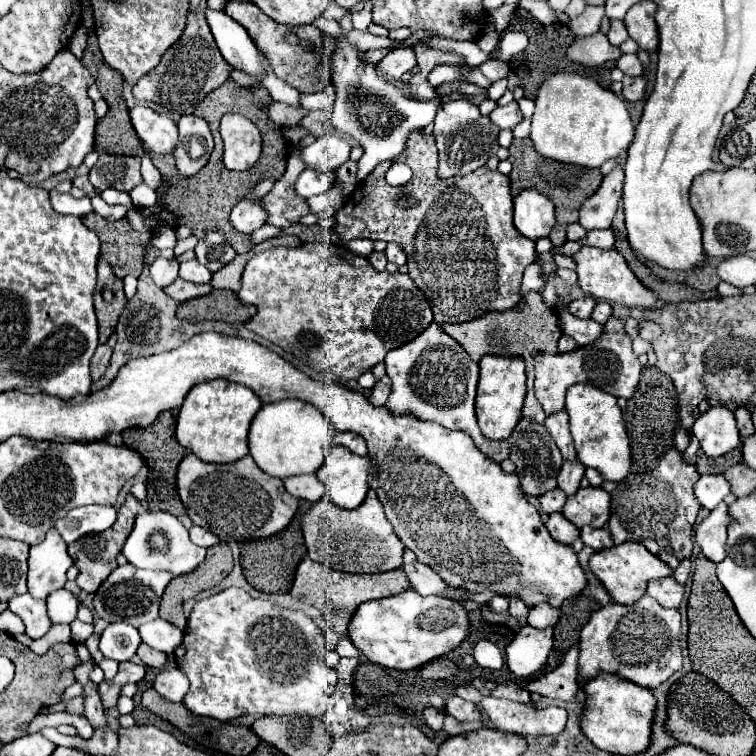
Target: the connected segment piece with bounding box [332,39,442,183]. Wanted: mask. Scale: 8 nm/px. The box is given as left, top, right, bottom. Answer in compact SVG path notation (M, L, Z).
M336 39L332 67L334 67L334 89L336 89L332 125L338 131L352 135L364 147L364 155L356 163L358 165L356 179L360 183L378 163L400 155L400 151L404 151L408 131L432 123L442 101L430 99L422 103L412 97L406 97L400 91L400 87L396 87L394 83L386 83L378 75L374 65L366 65L362 61L362 51L348 45L344 39Z

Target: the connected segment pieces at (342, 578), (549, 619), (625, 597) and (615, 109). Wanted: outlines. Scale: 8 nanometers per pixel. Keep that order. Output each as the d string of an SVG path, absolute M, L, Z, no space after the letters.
M304 559L298 569L296 569L296 577L290 589L290 595L294 599L300 599L308 605L314 605L316 609L322 611L322 615L326 617L328 625L332 627L332 631L344 635L346 627L352 619L352 613L356 611L356 607L364 601L370 599L382 599L382 597L390 597L392 593L402 593L410 587L406 575L402 569L392 569L392 571L384 571L384 573L342 573L330 567L324 567L312 559Z
M538 603L536 607L530 609L528 625L532 625L534 629L548 629L558 623L558 617L560 617L558 609L548 607L548 603Z
M634 541L614 545L604 551L596 551L590 557L590 569L604 583L604 587L610 591L612 599L622 605L636 603L646 593L646 585L650 579L672 575L672 569L664 561L660 561L656 555L652 555L642 543L634 543Z
M556 73L540 85L534 103L536 109L532 115L530 139L542 157L582 167L600 167L606 159L616 159L616 155L628 149L634 139L634 125L630 121L626 103L610 89L600 87L592 77L582 77L578 73Z

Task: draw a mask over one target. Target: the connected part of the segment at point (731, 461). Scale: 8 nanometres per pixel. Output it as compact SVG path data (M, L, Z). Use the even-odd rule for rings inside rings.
M734 449L724 457L708 457L708 455L700 453L700 457L696 459L696 467L698 467L698 473L702 473L702 475L704 473L724 473L728 467L732 467L740 461L742 461L740 449Z

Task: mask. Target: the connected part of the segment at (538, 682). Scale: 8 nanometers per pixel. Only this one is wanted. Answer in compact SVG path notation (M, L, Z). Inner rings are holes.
M574 645L564 661L550 673L530 681L528 691L532 693L540 693L544 697L550 699L560 699L560 701L574 701L576 699L576 691L578 691L578 669L576 669L576 661L578 661L578 647Z

